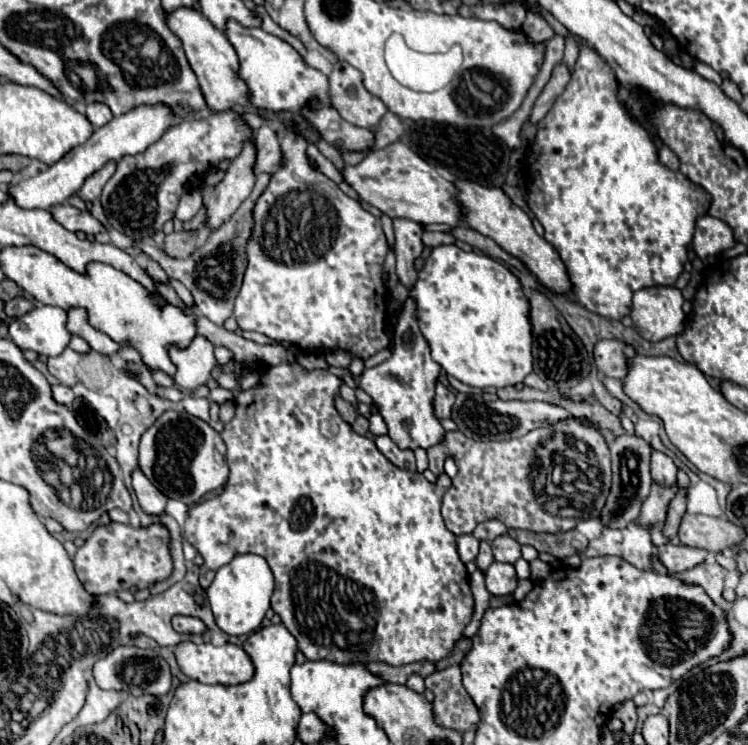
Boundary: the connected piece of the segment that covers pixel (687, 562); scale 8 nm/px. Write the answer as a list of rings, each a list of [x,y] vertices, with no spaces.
[[[663,544],[659,546],[659,560],[667,566],[669,572],[685,572],[697,564],[701,564],[707,556],[703,548],[689,548],[683,544]]]

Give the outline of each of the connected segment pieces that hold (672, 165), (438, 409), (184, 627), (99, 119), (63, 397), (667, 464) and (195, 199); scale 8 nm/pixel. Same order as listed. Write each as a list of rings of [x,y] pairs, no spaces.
[[[663,146],[663,148],[659,150],[659,162],[661,162],[663,166],[667,166],[669,170],[677,170],[677,168],[679,168],[677,156],[675,156],[667,146]]]
[[[437,384],[437,396],[435,396],[435,414],[443,418],[451,418],[451,408],[455,404],[455,394],[451,394],[443,384]]]
[[[175,616],[173,628],[181,634],[197,634],[197,636],[203,636],[209,630],[203,620],[193,618],[193,616]]]
[[[101,102],[89,104],[87,110],[85,110],[85,116],[87,116],[87,120],[89,120],[93,126],[105,126],[105,124],[113,118],[109,106],[105,106],[105,104],[101,104]]]
[[[57,384],[57,386],[53,386],[51,390],[53,390],[53,400],[55,400],[55,402],[59,402],[59,404],[65,404],[65,406],[69,406],[69,404],[73,402],[73,398],[75,398],[69,386]]]
[[[663,452],[651,454],[651,478],[655,484],[663,488],[671,488],[677,484],[677,466]]]
[[[195,190],[195,192],[187,192],[181,196],[181,202],[179,202],[179,208],[175,212],[175,216],[179,220],[191,220],[199,210],[201,210],[203,202],[201,202],[201,192]]]

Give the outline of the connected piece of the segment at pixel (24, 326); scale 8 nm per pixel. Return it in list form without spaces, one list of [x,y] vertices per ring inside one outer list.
[[[37,306],[25,316],[19,316],[9,324],[9,336],[21,350],[35,350],[43,356],[57,356],[71,340],[71,332],[67,330],[67,312],[55,306]]]

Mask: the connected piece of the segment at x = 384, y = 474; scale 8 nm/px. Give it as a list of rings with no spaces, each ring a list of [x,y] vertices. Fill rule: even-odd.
[[[297,362],[293,364],[279,364],[267,368],[261,382],[255,388],[241,392],[235,398],[235,416],[231,422],[225,424],[221,438],[227,446],[227,464],[229,464],[229,480],[223,490],[215,496],[205,498],[199,504],[193,504],[187,512],[187,520],[183,526],[183,534],[187,536],[189,544],[203,556],[205,564],[201,566],[201,586],[207,588],[215,578],[215,572],[229,564],[239,554],[257,554],[263,556],[269,568],[275,574],[275,594],[271,598],[271,608],[281,616],[283,626],[295,636],[299,650],[309,660],[329,660],[339,664],[349,662],[387,662],[393,666],[411,664],[417,660],[431,660],[439,662],[445,658],[455,642],[463,636],[465,626],[471,622],[473,616],[473,596],[469,588],[469,574],[465,564],[459,560],[455,548],[455,536],[445,528],[441,518],[441,496],[451,486],[447,474],[441,474],[437,484],[429,484],[423,474],[419,472],[403,472],[395,468],[375,446],[373,440],[359,436],[335,410],[333,396],[339,394],[341,380],[327,370],[305,370]]]

